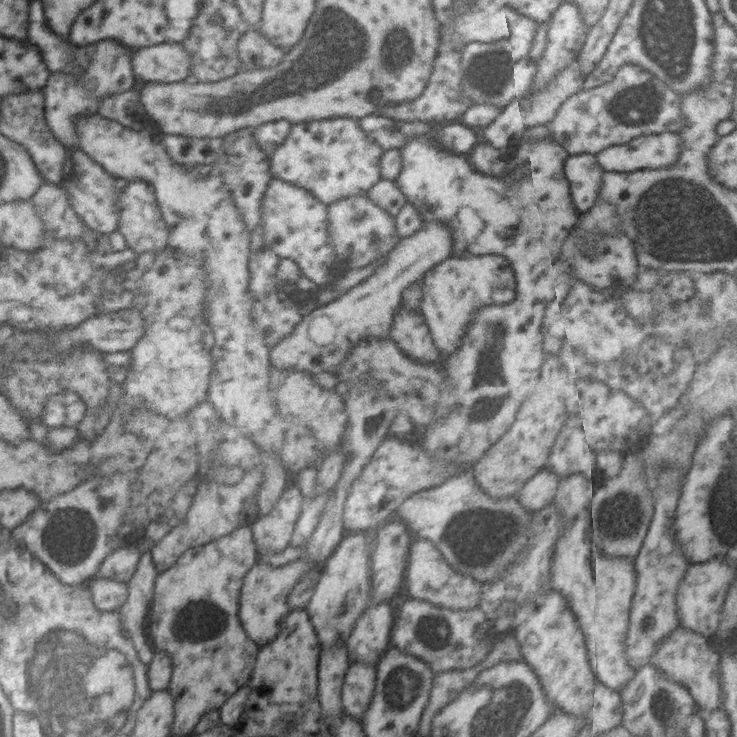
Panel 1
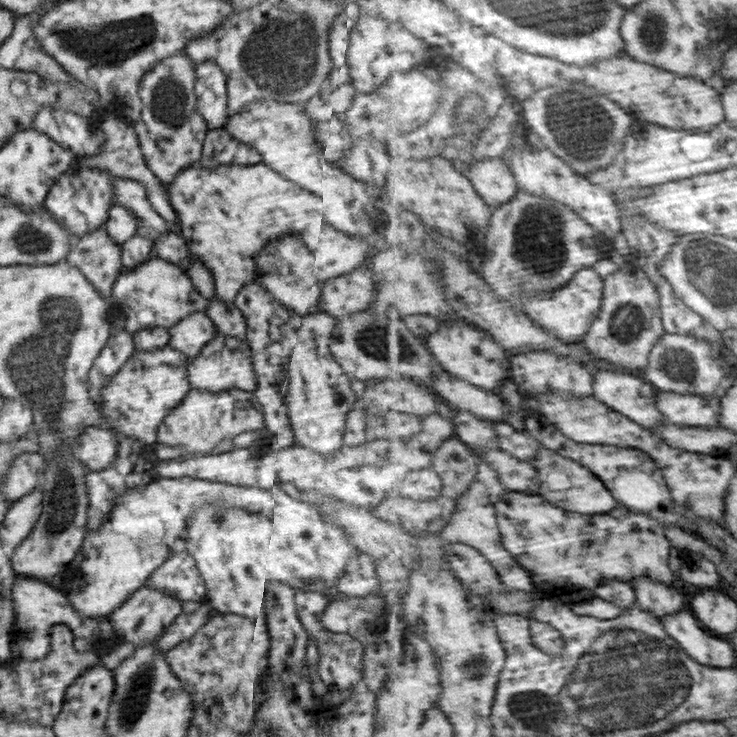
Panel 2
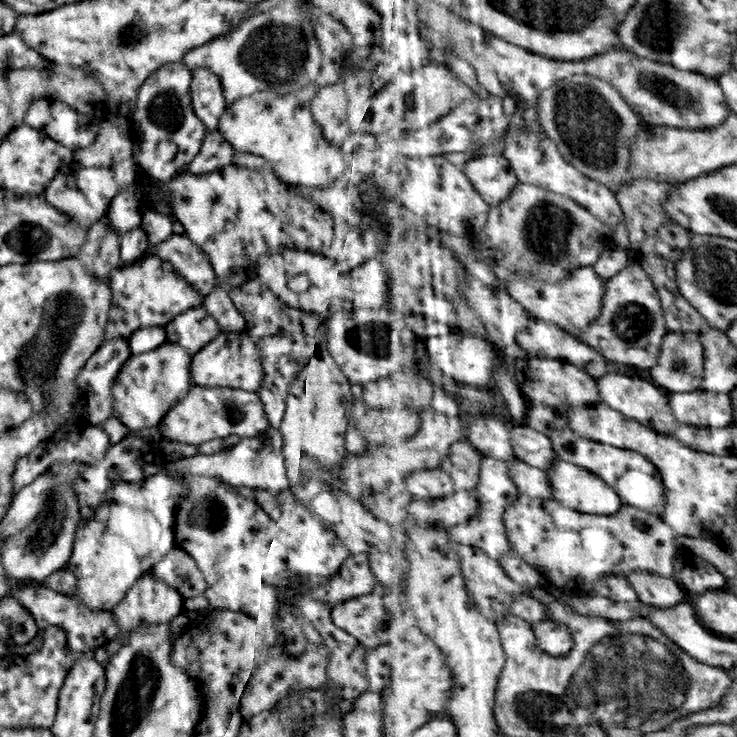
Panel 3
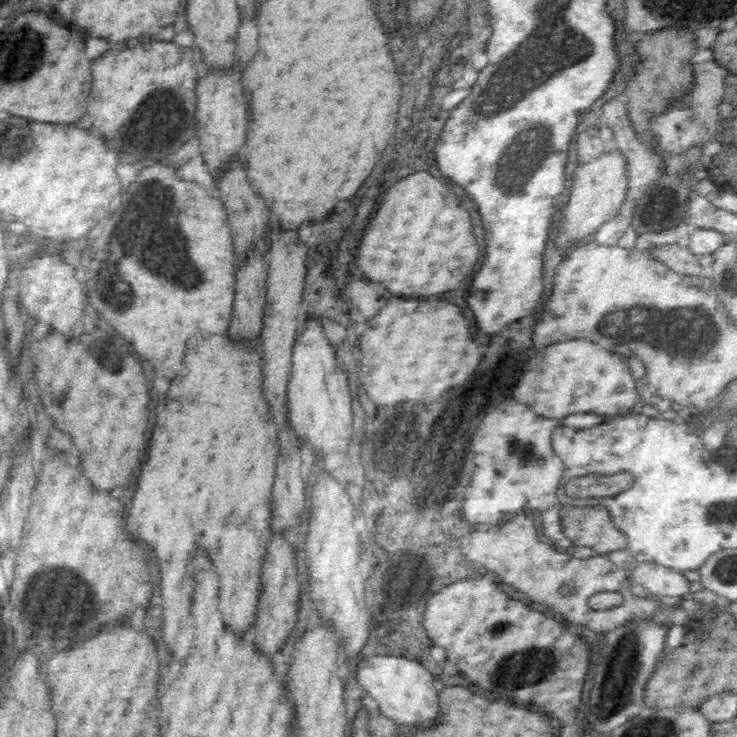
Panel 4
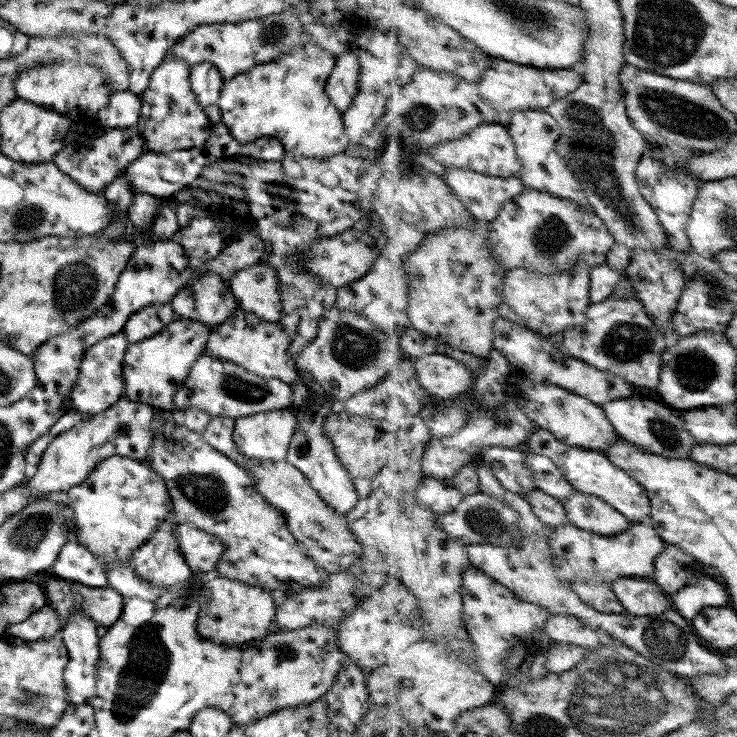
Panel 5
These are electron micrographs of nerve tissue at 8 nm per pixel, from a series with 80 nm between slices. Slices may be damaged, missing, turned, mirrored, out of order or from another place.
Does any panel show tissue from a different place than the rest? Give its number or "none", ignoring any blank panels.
4

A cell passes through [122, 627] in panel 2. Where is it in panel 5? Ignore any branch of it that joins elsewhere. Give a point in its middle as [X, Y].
[159, 562]

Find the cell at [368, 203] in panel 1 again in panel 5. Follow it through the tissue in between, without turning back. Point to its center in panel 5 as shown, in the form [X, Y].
[261, 347]

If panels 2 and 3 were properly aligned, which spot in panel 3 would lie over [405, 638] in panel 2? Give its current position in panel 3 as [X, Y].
[407, 639]

